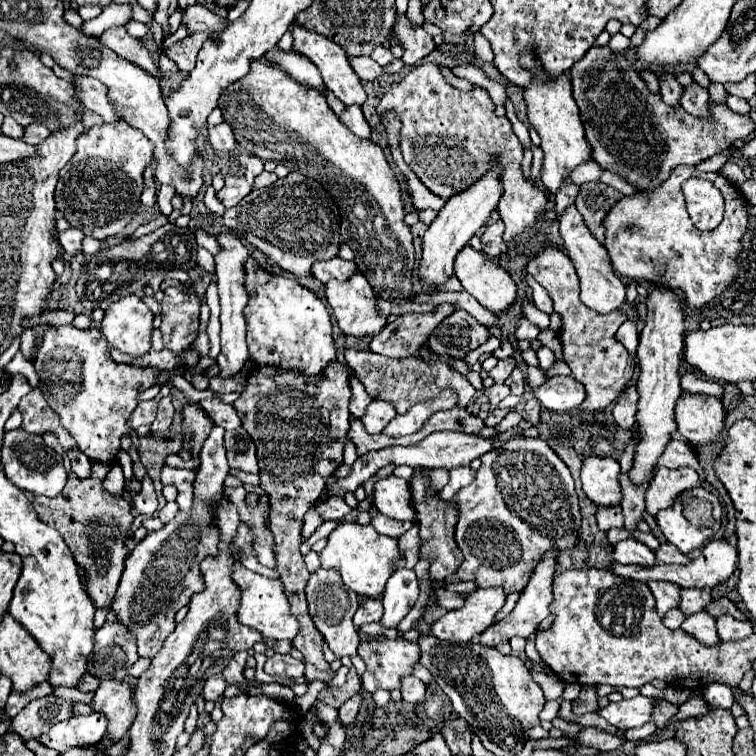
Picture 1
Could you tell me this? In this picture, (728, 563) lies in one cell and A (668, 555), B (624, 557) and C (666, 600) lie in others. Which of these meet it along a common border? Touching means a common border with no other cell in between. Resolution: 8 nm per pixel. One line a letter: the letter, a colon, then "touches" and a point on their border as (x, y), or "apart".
A: touches (674, 563)
B: touches (635, 564)
C: touches (667, 581)

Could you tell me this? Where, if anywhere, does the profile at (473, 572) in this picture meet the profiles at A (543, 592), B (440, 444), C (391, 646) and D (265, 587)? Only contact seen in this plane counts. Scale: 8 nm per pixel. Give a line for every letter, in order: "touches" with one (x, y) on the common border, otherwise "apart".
A: touches (536, 567)
B: touches (489, 451)
C: apart
D: apart

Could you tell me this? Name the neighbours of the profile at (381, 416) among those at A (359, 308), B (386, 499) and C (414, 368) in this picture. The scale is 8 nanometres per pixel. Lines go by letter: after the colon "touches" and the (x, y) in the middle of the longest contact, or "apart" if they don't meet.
A: apart
B: apart
C: touches (388, 401)

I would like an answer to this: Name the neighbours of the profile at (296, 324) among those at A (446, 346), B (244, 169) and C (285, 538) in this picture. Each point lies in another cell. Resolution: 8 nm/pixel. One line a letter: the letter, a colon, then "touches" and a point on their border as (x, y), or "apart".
A: apart
B: apart
C: touches (295, 370)

